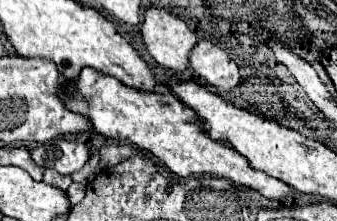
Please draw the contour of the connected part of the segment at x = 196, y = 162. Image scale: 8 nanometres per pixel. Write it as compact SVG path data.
M83 68L79 80L71 82L71 92L67 96L63 94L63 100L67 108L71 108L73 112L85 114L99 134L123 142L127 140L151 152L161 164L165 164L179 178L189 178L193 174L227 178L235 184L253 188L265 198L277 202L285 202L289 198L295 198L297 194L285 182L253 170L249 160L241 156L237 150L233 150L233 146L209 138L205 128L201 128L201 120L197 118L197 114L191 108L183 106L183 102L179 102L173 94L139 92L135 88L121 84L113 76L105 76L97 70Z

